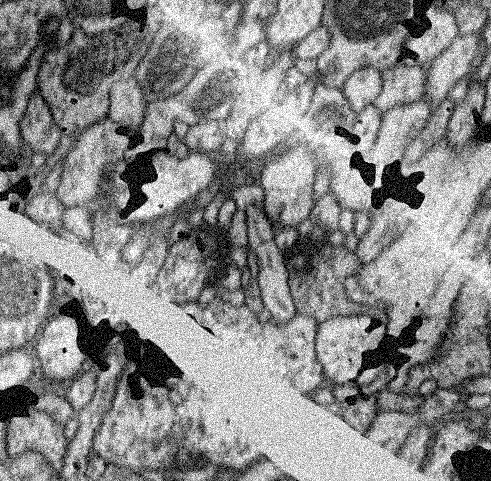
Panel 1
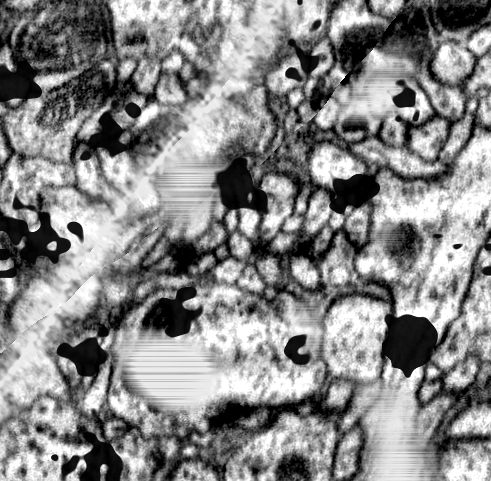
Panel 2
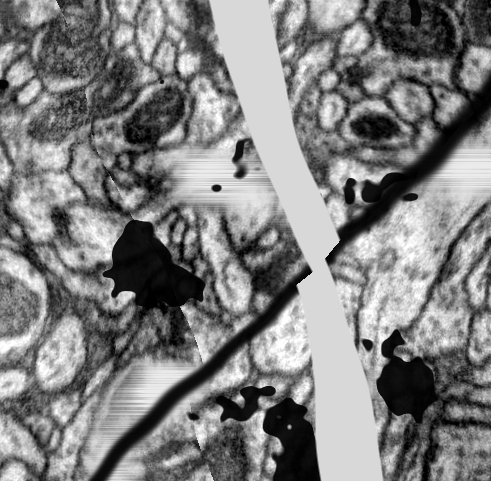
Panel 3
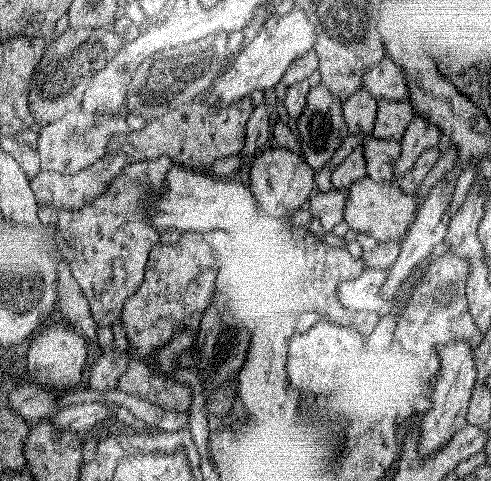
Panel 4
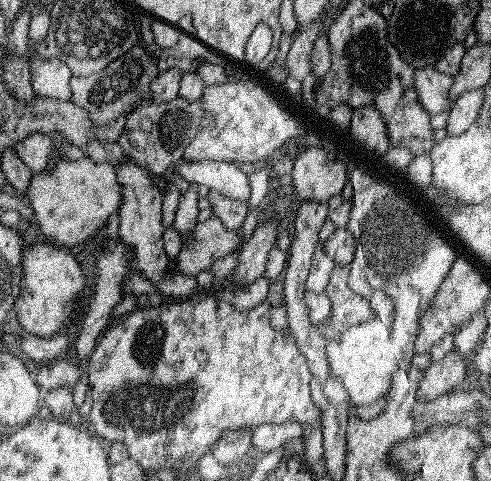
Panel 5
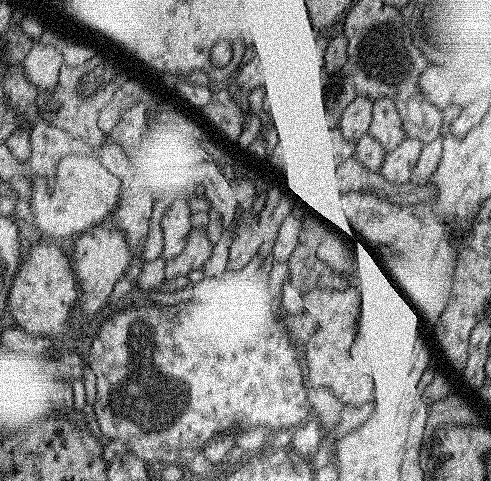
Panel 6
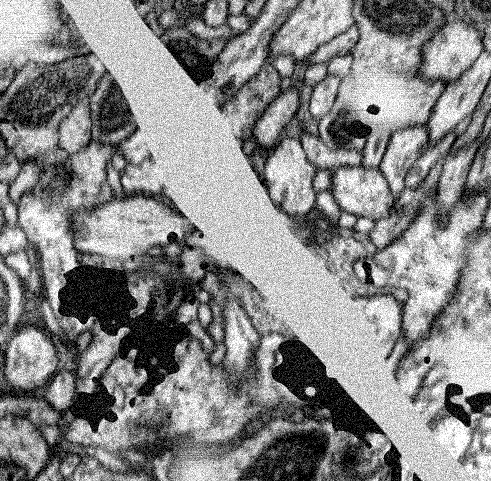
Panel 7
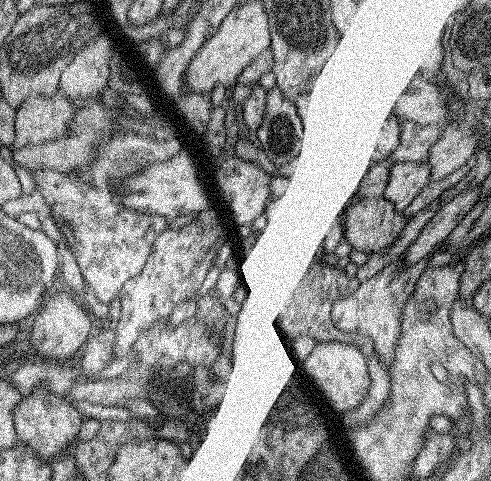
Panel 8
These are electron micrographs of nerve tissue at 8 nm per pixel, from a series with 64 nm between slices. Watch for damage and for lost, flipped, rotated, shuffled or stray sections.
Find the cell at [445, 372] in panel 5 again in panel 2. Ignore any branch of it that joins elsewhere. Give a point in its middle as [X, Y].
[429, 421]

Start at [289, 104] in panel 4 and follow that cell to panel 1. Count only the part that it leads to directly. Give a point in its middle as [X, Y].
[298, 100]

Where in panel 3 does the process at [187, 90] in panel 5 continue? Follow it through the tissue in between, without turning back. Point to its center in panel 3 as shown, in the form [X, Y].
[164, 62]

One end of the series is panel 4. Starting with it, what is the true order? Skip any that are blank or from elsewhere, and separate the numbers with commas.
4, 8, 7, 1, 3, 2, 6, 5

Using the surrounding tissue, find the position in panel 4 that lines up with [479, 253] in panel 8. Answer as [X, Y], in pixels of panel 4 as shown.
[489, 240]

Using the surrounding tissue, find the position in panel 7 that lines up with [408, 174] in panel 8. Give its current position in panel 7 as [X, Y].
[400, 144]

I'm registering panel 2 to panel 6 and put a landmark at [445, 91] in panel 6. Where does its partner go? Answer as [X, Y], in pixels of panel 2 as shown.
[468, 71]

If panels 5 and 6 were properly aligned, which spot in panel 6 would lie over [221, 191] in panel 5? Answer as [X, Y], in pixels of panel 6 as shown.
[206, 193]

